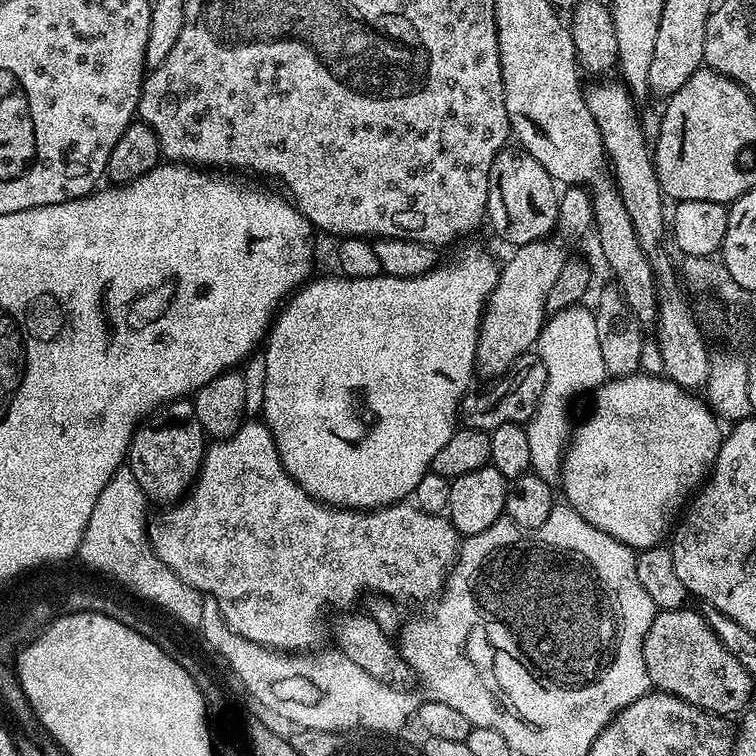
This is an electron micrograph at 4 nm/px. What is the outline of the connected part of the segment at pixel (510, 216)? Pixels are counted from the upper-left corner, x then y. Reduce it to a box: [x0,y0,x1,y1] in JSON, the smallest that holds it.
[487,150,558,246]

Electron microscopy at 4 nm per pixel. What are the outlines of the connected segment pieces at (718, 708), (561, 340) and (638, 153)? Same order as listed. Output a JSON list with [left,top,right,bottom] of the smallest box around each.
[[642,606,754,717],[526,306,606,482],[584,82,666,254]]

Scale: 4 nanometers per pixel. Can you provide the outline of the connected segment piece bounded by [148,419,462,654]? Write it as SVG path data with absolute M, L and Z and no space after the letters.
M249 419L247 422L240 425L240 429L235 432L232 436L227 436L225 440L216 440L215 442L209 443L204 449L204 463L200 465L200 473L196 476L196 483L192 485L190 491L183 498L175 501L171 506L165 507L164 512L160 512L151 517L148 525L148 541L152 544L152 549L157 558L162 561L166 566L170 566L170 570L174 570L174 574L178 574L178 578L182 578L187 584L192 584L199 590L199 592L205 594L211 594L213 598L218 602L220 607L220 613L222 618L226 622L226 626L230 626L230 630L234 630L234 634L242 634L242 638L250 638L250 642L258 642L262 646L267 648L273 648L275 652L283 652L285 654L308 654L313 650L319 649L320 644L324 639L329 639L330 628L324 625L324 607L328 608L344 608L340 610L348 610L352 603L359 598L360 592L377 592L378 595L388 595L392 600L413 600L414 603L420 604L423 600L427 602L435 601L436 597L440 595L444 584L448 580L448 574L456 564L456 557L460 555L460 546L462 543L462 537L456 528L453 526L451 520L448 519L447 515L437 514L435 512L424 512L422 509L416 507L415 503L412 502L401 502L398 504L388 504L385 508L373 508L371 510L357 510L355 508L334 508L321 501L316 500L310 494L306 494L306 490L298 482L294 482L294 478L287 470L282 466L280 461L280 455L276 449L276 439L272 437L272 431L268 429L268 425L261 422L259 419Z

